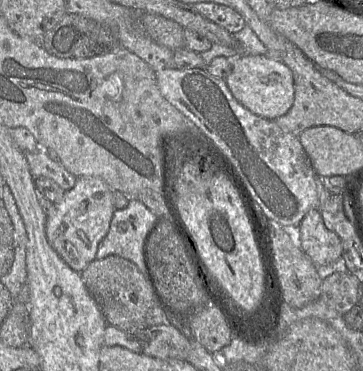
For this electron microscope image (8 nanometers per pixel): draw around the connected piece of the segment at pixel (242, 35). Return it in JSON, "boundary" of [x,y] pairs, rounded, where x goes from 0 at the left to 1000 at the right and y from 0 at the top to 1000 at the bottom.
{"boundary":[[[678,67],[664,84],[639,94],[647,102],[645,124],[584,119],[576,135],[551,143],[567,175],[603,151],[647,159],[675,148],[736,146],[738,132],[686,70]]]}

